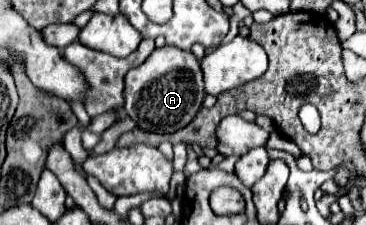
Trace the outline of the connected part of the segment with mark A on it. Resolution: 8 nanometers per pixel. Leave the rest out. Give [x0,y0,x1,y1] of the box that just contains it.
[124,46,206,134]

